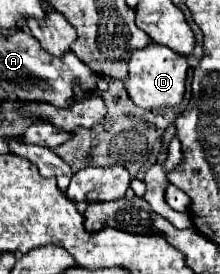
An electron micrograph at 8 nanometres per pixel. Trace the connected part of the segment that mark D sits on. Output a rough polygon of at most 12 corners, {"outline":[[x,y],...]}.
{"outline":[[148,44],[128,60],[124,84],[140,108],[178,106],[188,62]]}

